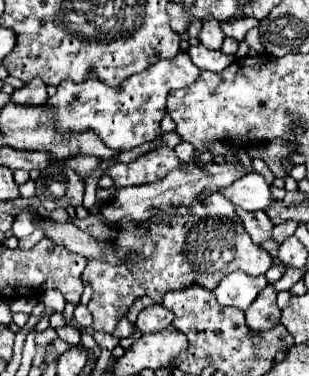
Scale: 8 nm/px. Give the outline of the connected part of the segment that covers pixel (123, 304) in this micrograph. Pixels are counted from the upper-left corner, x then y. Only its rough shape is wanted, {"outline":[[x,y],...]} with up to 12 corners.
{"outline":[[220,193],[180,213],[120,221],[140,265],[88,261],[92,329],[112,333],[140,297],[212,291],[272,255]]}

